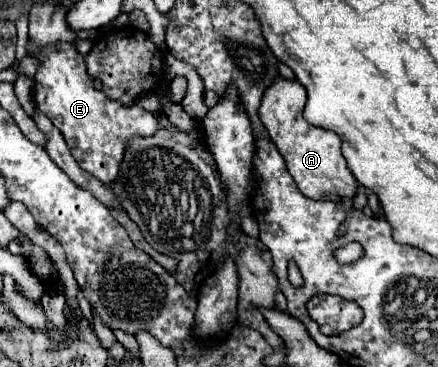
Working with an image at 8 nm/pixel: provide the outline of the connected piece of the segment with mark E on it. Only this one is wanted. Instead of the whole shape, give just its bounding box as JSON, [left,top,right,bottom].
[29,42,159,184]

